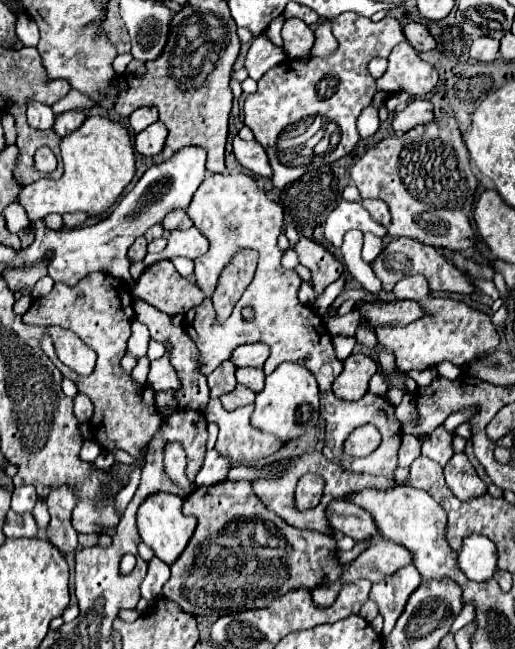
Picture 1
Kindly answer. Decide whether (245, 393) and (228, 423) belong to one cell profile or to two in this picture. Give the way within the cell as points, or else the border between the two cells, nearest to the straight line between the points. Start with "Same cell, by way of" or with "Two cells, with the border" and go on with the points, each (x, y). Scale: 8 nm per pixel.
Two cells, with the border (219, 399), (220, 403), (223, 405), (223, 408), (225, 408), (225, 410), (228, 411), (236, 410), (237, 408), (243, 406), (254, 405)

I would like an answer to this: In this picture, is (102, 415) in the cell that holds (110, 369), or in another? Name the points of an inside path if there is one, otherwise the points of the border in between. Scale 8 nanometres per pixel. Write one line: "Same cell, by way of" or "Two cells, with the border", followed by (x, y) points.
Same cell, by way of (109, 391)

